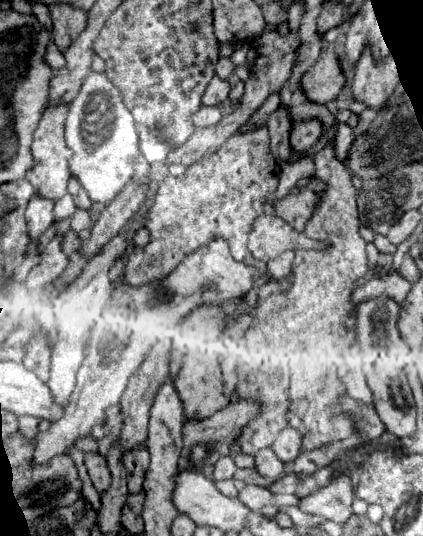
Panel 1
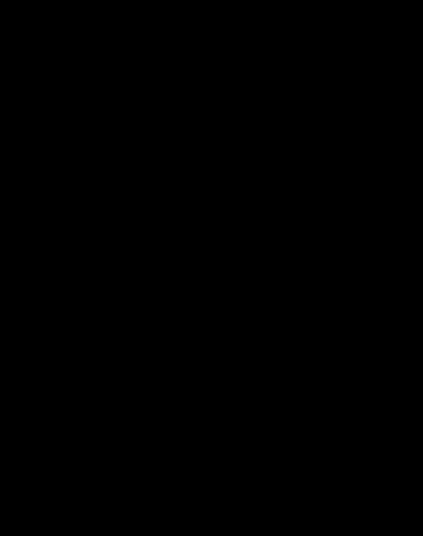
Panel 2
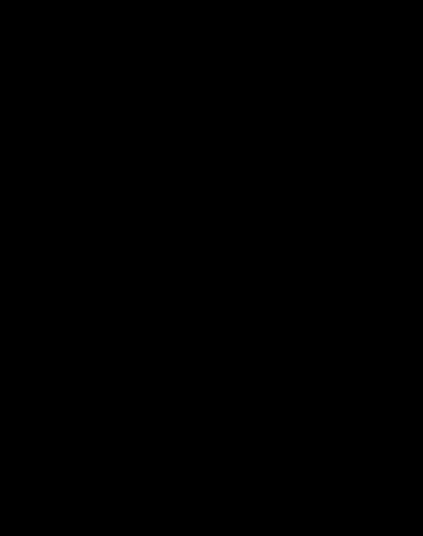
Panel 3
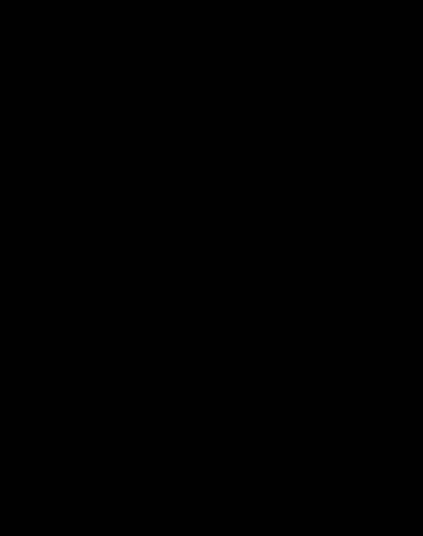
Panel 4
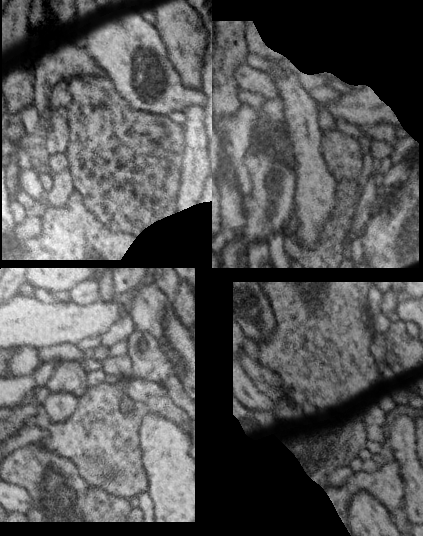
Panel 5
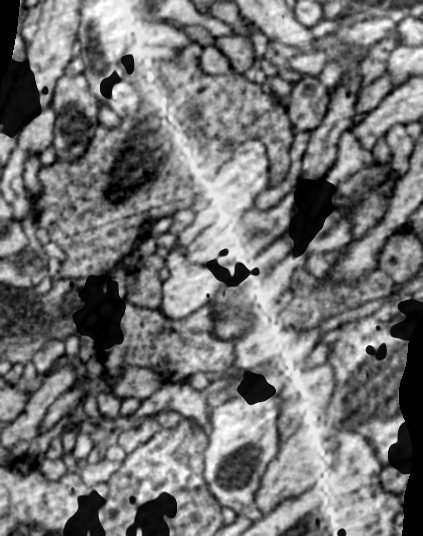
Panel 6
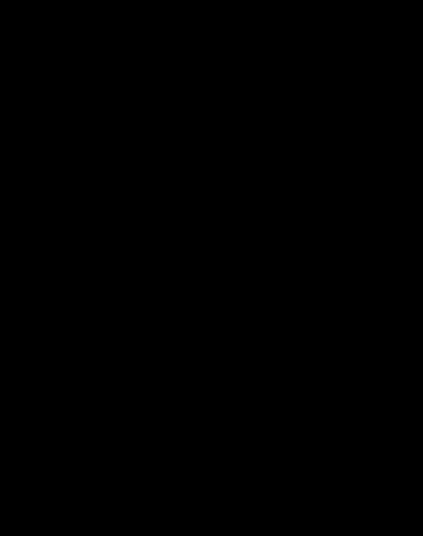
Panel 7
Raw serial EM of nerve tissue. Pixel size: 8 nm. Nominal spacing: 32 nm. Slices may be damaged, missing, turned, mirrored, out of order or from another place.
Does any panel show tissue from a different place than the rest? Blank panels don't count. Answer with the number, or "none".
none

